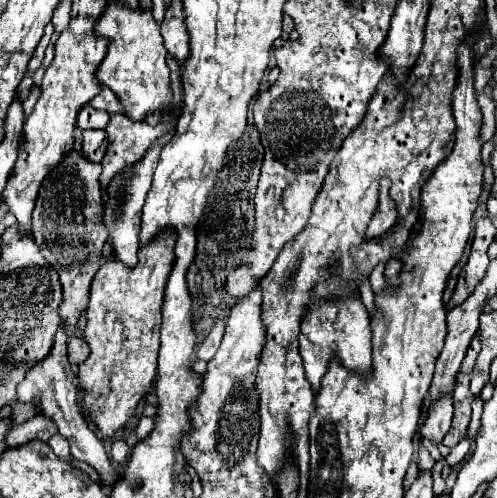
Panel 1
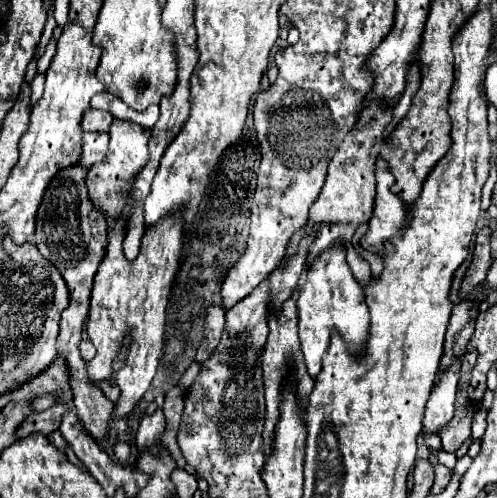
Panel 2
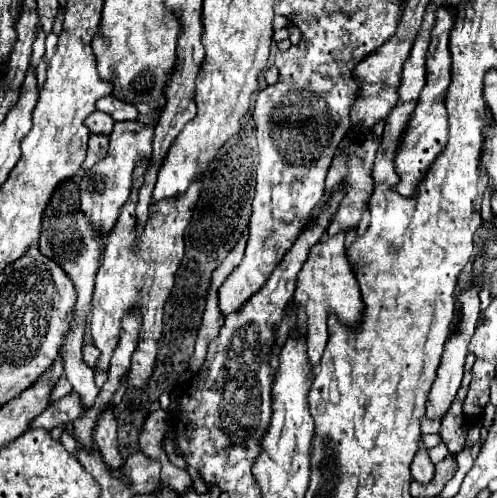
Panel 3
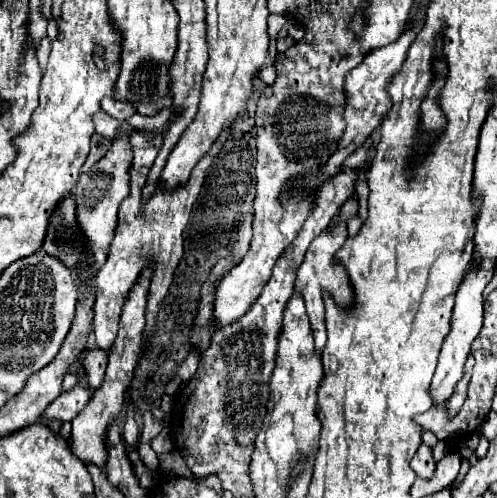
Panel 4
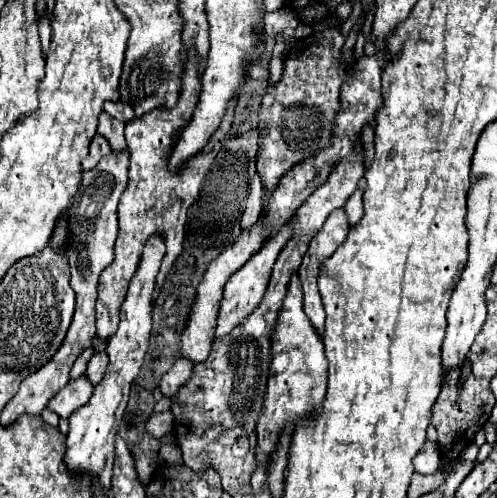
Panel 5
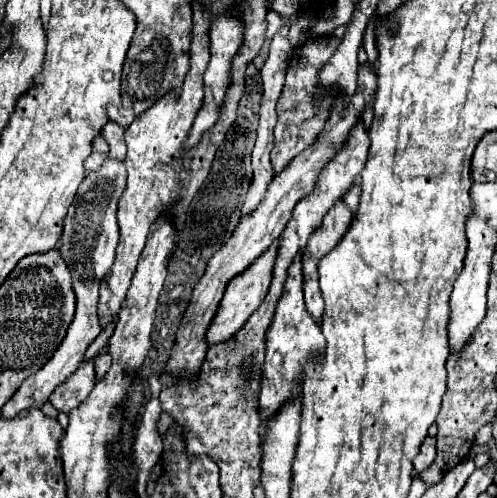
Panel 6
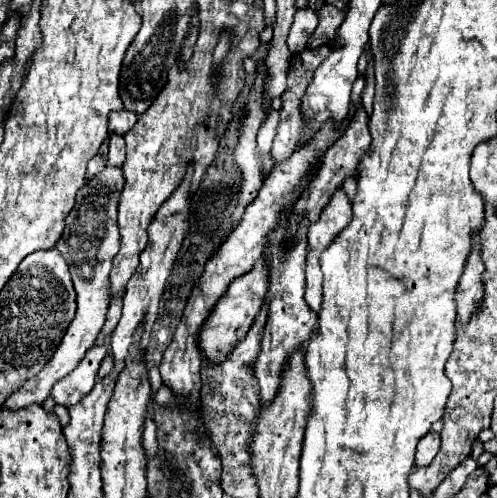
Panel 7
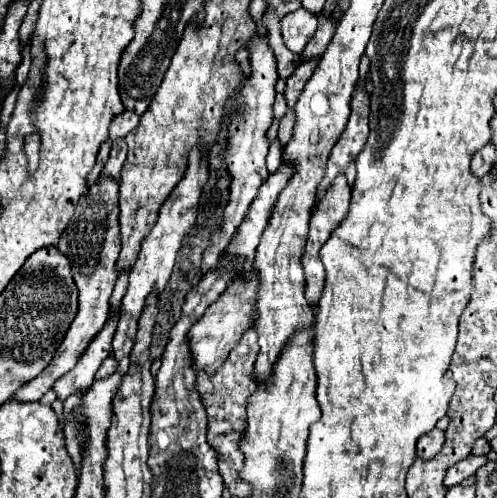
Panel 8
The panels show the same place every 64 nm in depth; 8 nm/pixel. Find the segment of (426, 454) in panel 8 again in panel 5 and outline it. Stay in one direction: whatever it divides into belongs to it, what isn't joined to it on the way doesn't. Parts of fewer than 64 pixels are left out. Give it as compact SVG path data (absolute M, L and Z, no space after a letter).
M424 442L420 452L414 456L414 468L420 474L434 474L440 468L440 450L434 442Z

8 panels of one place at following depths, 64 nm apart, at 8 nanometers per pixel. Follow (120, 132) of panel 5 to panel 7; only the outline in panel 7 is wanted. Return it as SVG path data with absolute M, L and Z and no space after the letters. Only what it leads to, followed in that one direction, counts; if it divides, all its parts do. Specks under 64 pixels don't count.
M110 132L110 152L108 152L108 164L110 166L122 166L124 164L124 136Z

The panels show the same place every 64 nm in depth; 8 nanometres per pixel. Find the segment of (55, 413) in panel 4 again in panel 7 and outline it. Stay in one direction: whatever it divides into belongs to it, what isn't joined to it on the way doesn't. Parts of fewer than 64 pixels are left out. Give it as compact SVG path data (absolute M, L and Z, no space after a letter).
M108 342L100 348L92 348L92 352L84 356L84 360L76 366L76 370L72 370L72 374L64 376L64 380L54 384L50 394L54 402L64 408L76 406L94 388L100 362L106 354L108 354Z

